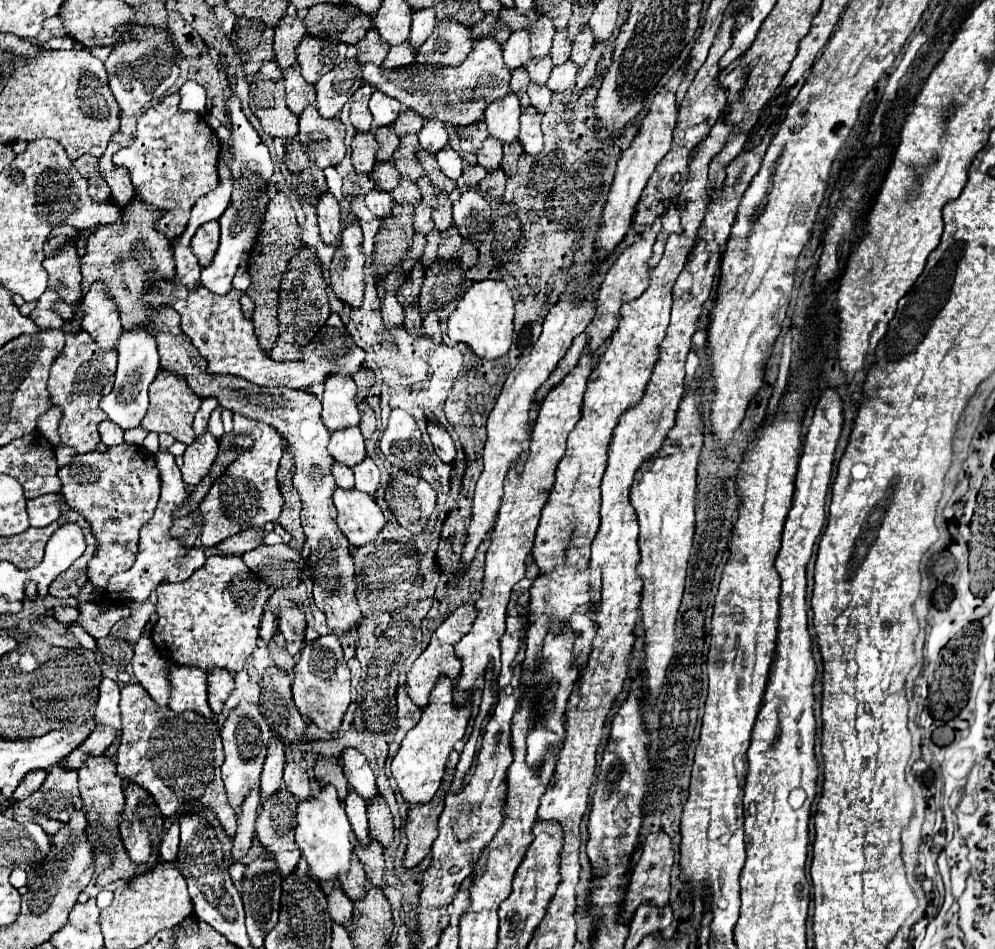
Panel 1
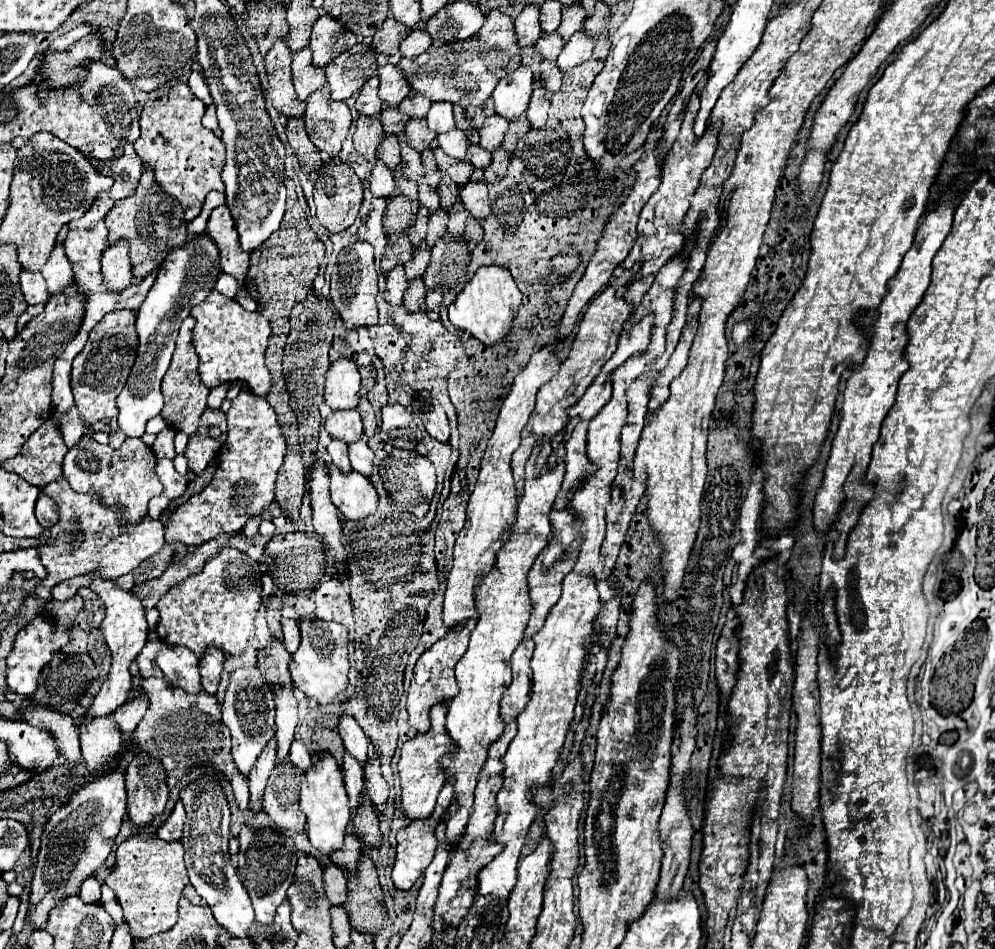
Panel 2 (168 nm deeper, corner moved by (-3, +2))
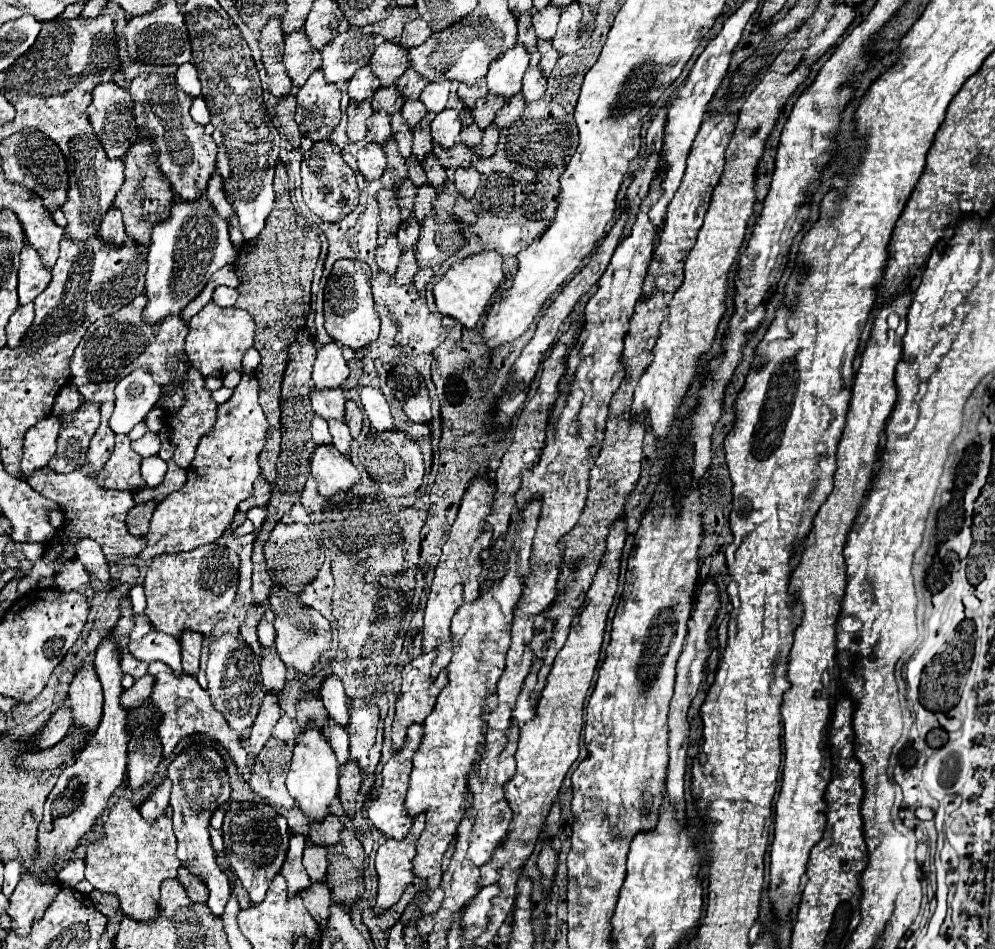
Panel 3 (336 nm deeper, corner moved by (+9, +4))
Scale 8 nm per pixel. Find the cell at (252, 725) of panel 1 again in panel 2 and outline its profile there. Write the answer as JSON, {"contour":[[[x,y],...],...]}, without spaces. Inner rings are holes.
{"contour":[[[259,666],[237,668],[231,674],[231,682],[225,690],[221,712],[223,712],[223,724],[231,730],[235,764],[245,776],[249,776],[257,756],[261,754],[261,750],[265,748],[265,744],[275,732],[273,730],[275,728],[275,700],[273,700],[271,686],[259,672]]]}

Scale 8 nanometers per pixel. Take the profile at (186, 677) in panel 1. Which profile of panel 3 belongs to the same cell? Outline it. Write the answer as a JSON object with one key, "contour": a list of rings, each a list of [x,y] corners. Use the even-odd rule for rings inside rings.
{"contour":[[[151,630],[143,640],[129,642],[127,650],[143,662],[165,662],[173,674],[181,674],[181,644],[167,634],[159,634],[159,630]]]}

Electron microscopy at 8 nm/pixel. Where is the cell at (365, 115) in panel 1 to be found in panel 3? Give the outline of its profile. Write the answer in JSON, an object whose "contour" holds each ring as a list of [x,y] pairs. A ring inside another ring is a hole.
{"contour":[[[365,66],[363,70],[357,70],[355,76],[349,80],[349,98],[355,102],[371,100],[377,88],[379,80],[375,78],[375,74],[371,74],[371,68]]]}

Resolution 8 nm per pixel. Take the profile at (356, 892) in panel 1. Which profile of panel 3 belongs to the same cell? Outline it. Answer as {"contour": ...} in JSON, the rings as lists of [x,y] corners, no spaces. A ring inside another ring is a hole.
{"contour":[[[329,814],[321,824],[319,822],[311,822],[309,840],[315,846],[335,846],[339,842],[341,830],[343,830],[343,824],[339,822],[339,818]]]}

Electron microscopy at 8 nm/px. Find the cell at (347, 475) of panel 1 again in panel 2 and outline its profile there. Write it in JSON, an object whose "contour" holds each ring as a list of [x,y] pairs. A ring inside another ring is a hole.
{"contour":[[[331,440],[331,444],[327,446],[327,452],[331,454],[333,458],[333,464],[339,466],[343,472],[349,472],[351,470],[351,464],[349,464],[349,456],[347,456],[347,444],[341,444],[339,440]]]}

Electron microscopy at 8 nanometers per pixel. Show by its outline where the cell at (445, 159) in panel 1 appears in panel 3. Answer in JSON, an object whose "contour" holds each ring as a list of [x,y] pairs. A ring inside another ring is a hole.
{"contour":[[[443,110],[431,122],[433,142],[441,144],[443,148],[451,148],[459,144],[459,132],[461,132],[461,120],[455,110]]]}

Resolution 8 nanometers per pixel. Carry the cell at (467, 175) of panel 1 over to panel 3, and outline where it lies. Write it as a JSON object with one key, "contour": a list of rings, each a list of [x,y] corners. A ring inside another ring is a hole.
{"contour":[[[471,124],[469,128],[463,128],[461,130],[461,142],[469,148],[477,148],[477,144],[481,142],[481,130],[477,128],[477,124]]]}

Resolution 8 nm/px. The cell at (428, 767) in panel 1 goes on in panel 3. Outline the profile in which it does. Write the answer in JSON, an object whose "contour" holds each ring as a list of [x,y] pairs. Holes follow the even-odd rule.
{"contour":[[[411,724],[409,730],[407,730],[405,746],[401,750],[397,750],[389,758],[389,762],[383,766],[381,792],[369,808],[369,820],[373,822],[373,826],[379,828],[385,836],[391,836],[391,838],[397,838],[397,840],[405,838],[411,824],[413,824],[413,818],[409,818],[409,814],[405,812],[405,794],[407,794],[407,782],[409,782],[409,774],[411,774],[411,762],[413,762],[415,750],[419,748],[421,740],[423,740],[423,724]]]}

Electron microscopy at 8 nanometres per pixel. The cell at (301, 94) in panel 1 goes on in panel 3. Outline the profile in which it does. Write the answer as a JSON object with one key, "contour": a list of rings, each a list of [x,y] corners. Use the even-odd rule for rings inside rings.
{"contour":[[[303,30],[291,32],[285,38],[285,54],[283,54],[283,64],[287,68],[287,74],[293,82],[293,88],[301,88],[307,78],[321,68],[321,58],[319,50],[311,50],[307,36]]]}

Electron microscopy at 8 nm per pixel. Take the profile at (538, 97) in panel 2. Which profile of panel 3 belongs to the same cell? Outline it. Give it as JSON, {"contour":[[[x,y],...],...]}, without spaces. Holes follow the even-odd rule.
{"contour":[[[539,68],[527,70],[525,76],[523,76],[523,98],[525,98],[525,102],[535,102],[535,100],[539,100],[539,98],[543,96],[545,88],[547,88],[545,84],[547,84],[547,80],[545,80],[545,76],[541,74]]]}

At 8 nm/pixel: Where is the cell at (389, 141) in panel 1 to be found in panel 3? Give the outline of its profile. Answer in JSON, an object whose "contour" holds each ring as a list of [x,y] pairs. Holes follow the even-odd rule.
{"contour":[[[381,86],[381,88],[375,92],[371,106],[373,106],[375,112],[385,110],[385,112],[393,114],[393,112],[399,112],[399,110],[401,110],[403,102],[405,102],[405,100],[401,98],[401,94],[397,92],[395,86]]]}

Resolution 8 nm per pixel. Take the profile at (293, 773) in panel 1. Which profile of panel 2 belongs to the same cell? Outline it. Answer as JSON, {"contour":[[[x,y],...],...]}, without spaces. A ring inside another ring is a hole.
{"contour":[[[293,740],[291,742],[291,750],[289,750],[289,760],[301,768],[303,772],[307,772],[311,768],[311,754],[307,750],[307,746],[301,740]]]}

